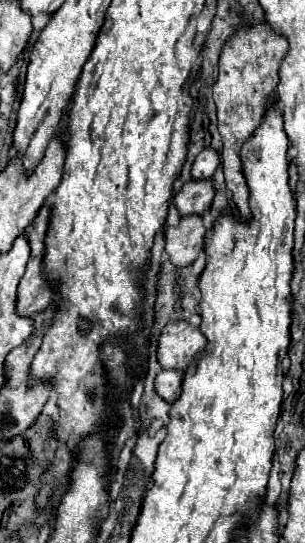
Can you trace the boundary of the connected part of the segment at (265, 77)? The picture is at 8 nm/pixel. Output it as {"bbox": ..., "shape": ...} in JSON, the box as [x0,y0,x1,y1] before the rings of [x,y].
{"bbox":[214,25,288,219],"shape":[[[254,25],[254,27],[242,27],[234,33],[234,37],[226,43],[222,55],[220,55],[220,75],[214,83],[214,101],[218,107],[218,131],[224,141],[222,149],[222,165],[224,165],[224,177],[226,187],[232,191],[232,201],[242,215],[242,219],[250,219],[250,207],[248,207],[248,185],[242,171],[242,159],[240,151],[246,139],[254,135],[254,131],[260,127],[270,101],[278,99],[278,83],[280,83],[280,65],[288,55],[288,41],[280,35],[274,35],[270,27]]]}

